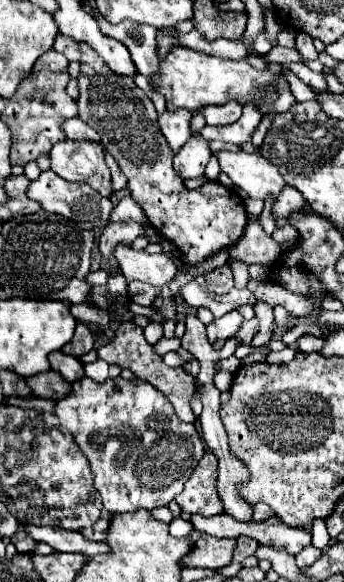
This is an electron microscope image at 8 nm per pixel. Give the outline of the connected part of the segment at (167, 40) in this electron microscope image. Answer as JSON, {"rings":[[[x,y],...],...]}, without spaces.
{"rings":[[[157,31],[157,57],[163,59],[163,55],[167,55],[167,51],[171,51],[171,47],[181,45],[179,39],[167,31]]]}

